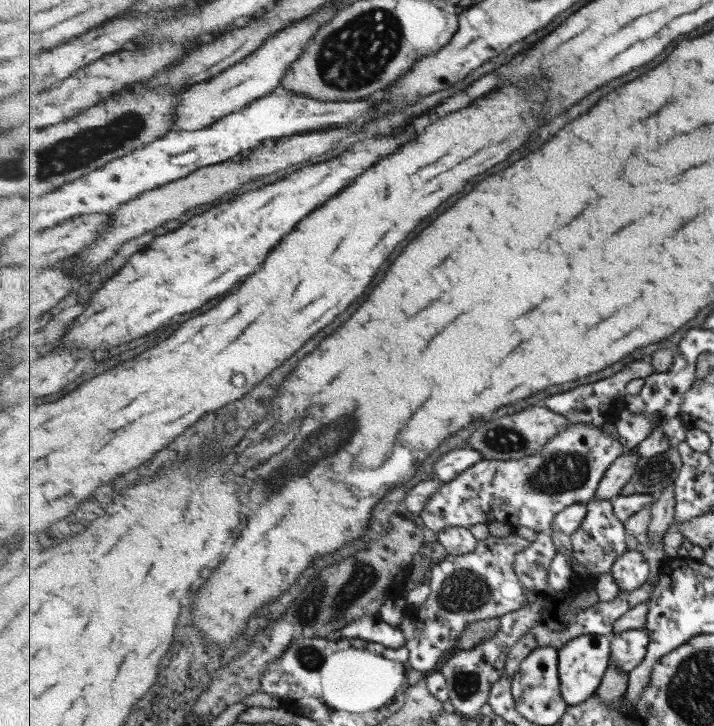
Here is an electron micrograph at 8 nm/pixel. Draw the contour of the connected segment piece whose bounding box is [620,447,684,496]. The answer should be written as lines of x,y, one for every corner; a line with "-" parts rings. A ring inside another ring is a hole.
677,447
657,456
642,456
632,480
620,495
658,495
677,481
683,465
682,454

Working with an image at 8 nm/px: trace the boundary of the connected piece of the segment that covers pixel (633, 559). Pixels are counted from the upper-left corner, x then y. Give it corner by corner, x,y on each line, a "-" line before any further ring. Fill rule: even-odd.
641,550
627,551
615,561
612,572
619,590
632,591
649,581
651,565

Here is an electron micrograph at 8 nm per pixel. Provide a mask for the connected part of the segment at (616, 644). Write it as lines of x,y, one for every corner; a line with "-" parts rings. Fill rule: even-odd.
627,630
615,634
611,641
611,660
619,670
631,672
644,662
650,646
649,632

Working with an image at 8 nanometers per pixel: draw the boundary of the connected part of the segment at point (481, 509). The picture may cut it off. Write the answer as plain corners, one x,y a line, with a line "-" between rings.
570,424
567,430
561,431
551,439
551,443
543,447
541,453
527,456
519,460
483,460
477,461
471,468
465,470
451,482
433,494
425,503
420,518
425,526
432,531
440,533
447,527
475,526
475,524
488,525
494,521
505,521
513,527
523,525
538,533
550,532
555,522
555,516
566,510
567,507
577,503
589,503
597,495
599,486
604,480
606,472
611,465
623,455
626,446
623,445
617,432
610,426
604,428
593,424

